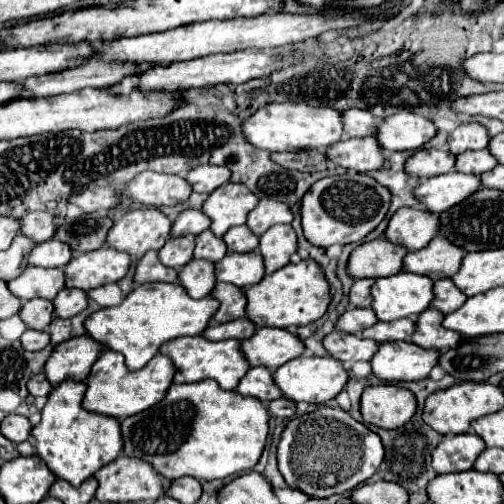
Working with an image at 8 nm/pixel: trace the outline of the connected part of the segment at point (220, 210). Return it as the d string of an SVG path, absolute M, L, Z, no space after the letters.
M227 182L209 194L201 210L213 220L213 234L223 236L231 226L245 224L247 214L257 206L257 202L259 198L247 186Z

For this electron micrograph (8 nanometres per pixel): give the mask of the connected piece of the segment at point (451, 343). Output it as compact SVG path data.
M427 308L425 312L421 312L417 320L417 330L413 334L413 342L421 348L437 348L441 352L457 348L461 344L461 334L443 328L443 318L445 314L437 312L437 308Z

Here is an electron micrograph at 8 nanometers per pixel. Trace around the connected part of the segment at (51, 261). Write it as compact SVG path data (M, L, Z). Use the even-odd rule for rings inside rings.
M51 238L47 242L41 242L33 248L29 254L29 266L41 266L41 268L65 268L69 260L73 258L73 248L67 244L61 244L61 240Z

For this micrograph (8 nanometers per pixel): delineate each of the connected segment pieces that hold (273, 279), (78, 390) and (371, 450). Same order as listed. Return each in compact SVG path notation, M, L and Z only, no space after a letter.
M301 260L287 264L281 270L267 274L259 284L245 290L247 294L247 318L261 326L277 328L299 328L319 320L331 304L331 286L325 278L323 268L315 260Z
M65 380L53 386L45 408L41 410L41 422L33 428L37 438L37 454L49 464L49 470L73 486L91 478L101 466L113 462L121 454L121 424L113 416L95 414L83 410L83 394L87 384Z
M319 406L311 414L293 418L277 448L279 472L291 488L305 492L309 498L329 498L355 490L369 480L385 458L381 438L365 424L351 418L341 408Z

